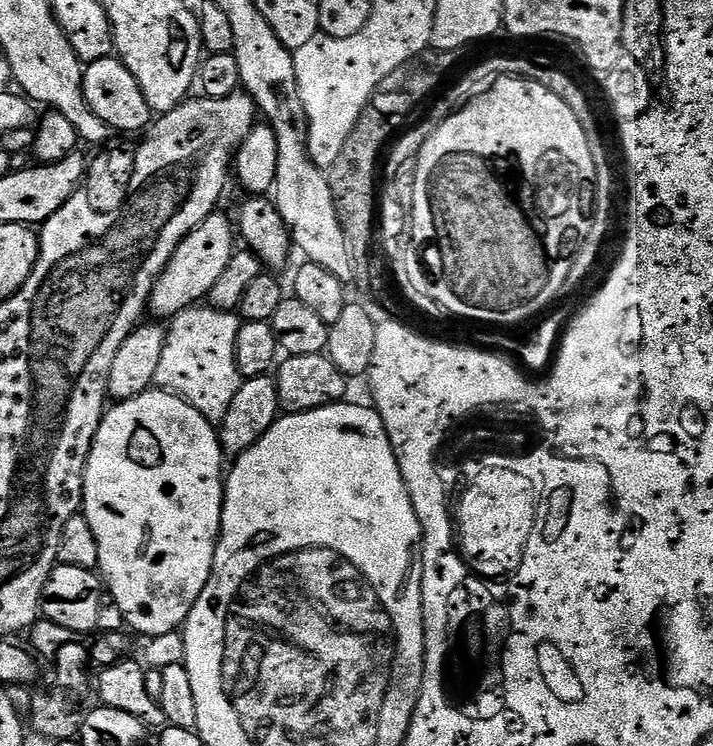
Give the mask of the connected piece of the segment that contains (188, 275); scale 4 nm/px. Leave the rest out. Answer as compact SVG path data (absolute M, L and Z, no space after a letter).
M213 214L206 218L206 222L202 222L192 231L190 235L178 246L178 250L174 250L174 254L170 258L170 262L166 266L166 270L158 278L158 282L152 291L152 299L150 301L150 312L156 318L171 318L184 312L188 308L199 305L201 301L207 297L210 290L214 290L214 282L218 282L218 278L222 275L222 270L226 270L226 266L230 266L230 258L232 253L238 248L238 232L226 217L221 214Z

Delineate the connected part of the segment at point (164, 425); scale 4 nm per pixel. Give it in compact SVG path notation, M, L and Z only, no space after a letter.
M149 390L138 394L133 400L121 400L113 403L111 407L105 411L102 422L98 426L98 434L92 443L92 449L88 455L88 465L84 471L84 503L82 505L82 515L90 522L90 530L94 530L94 538L98 538L98 562L100 563L98 572L102 577L102 583L106 589L107 595L118 606L118 610L122 610L125 625L127 625L129 629L132 627L134 631L141 632L144 638L170 634L171 632L177 631L177 629L183 625L184 621L188 619L194 602L198 602L198 598L210 578L212 567L214 566L214 558L216 557L216 543L220 541L220 523L222 522L222 510L224 509L224 486L226 483L226 464L224 468L224 460L226 461L226 453L220 446L220 433L217 425L213 423L213 421L207 420L202 414L198 414L198 410L194 410L194 406L190 406L181 396L176 396L173 392Z

